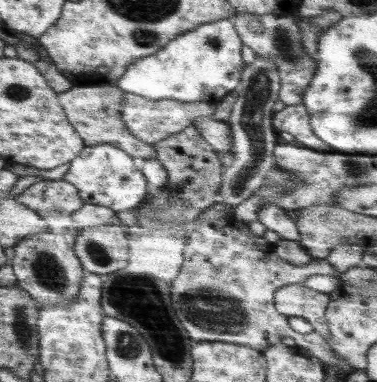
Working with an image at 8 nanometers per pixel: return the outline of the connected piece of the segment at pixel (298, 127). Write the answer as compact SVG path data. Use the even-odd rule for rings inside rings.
M301 103L286 106L281 111L274 113L272 125L277 133L289 132L296 138L295 140L303 142L305 146L327 152L327 144L323 144L321 139L311 130L312 126L309 120L309 113Z

